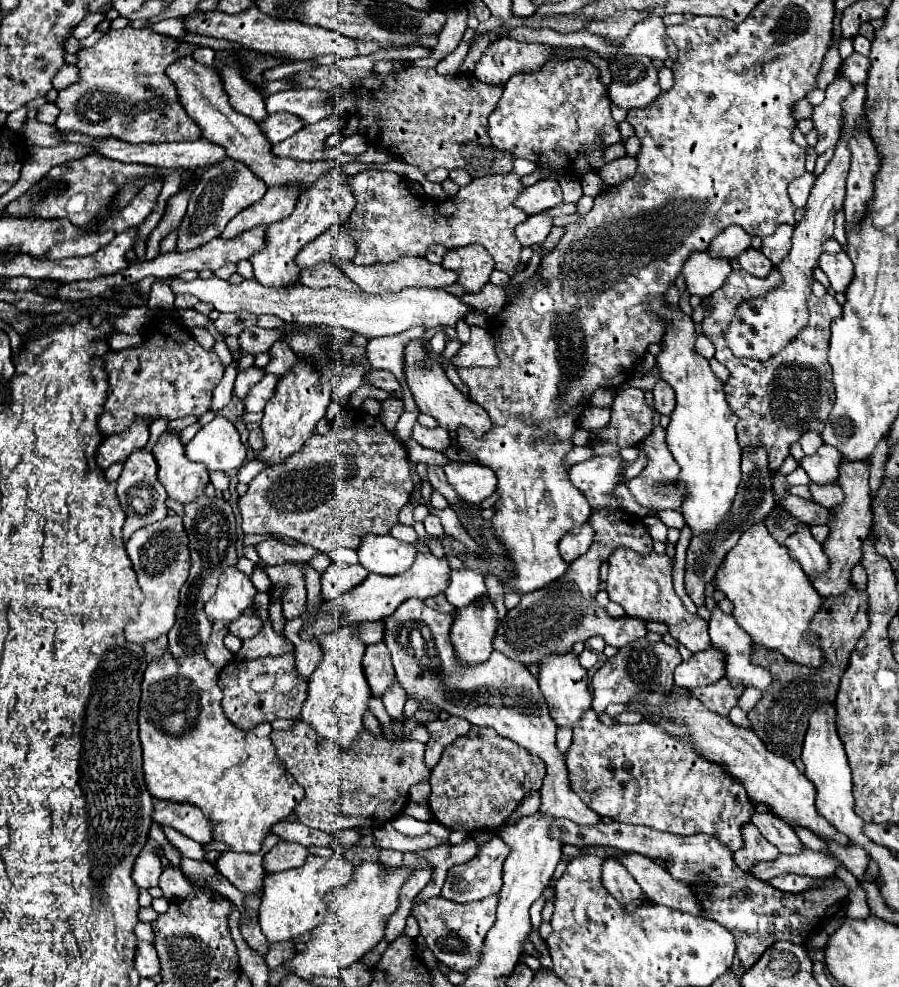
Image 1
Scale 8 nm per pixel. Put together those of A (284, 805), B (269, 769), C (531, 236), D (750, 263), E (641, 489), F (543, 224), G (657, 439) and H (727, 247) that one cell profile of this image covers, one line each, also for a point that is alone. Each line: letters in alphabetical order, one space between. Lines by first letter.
A B
C F
D
E G
H

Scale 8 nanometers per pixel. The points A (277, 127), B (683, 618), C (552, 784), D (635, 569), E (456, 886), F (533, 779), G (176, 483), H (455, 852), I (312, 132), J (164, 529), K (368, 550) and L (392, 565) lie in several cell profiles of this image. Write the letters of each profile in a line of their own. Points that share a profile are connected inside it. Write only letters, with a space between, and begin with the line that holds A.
A
B D
C
E
F
G
H
I
J
K L

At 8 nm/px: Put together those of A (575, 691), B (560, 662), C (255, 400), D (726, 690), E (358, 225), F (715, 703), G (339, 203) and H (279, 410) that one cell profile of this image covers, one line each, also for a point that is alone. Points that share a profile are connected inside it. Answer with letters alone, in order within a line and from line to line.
A B
C
D F
E
G
H

